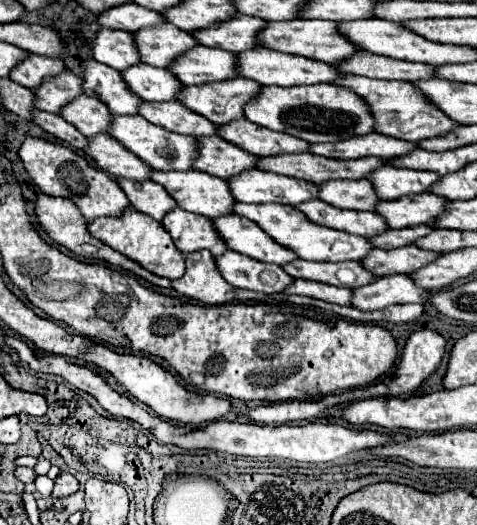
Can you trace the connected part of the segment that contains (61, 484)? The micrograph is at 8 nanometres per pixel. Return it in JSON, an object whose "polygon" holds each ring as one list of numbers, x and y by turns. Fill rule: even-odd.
{"polygon":[[61,473,55,479,55,487,53,487,51,497,65,497,65,495,71,495,75,491,79,491,79,481,71,473]]}

